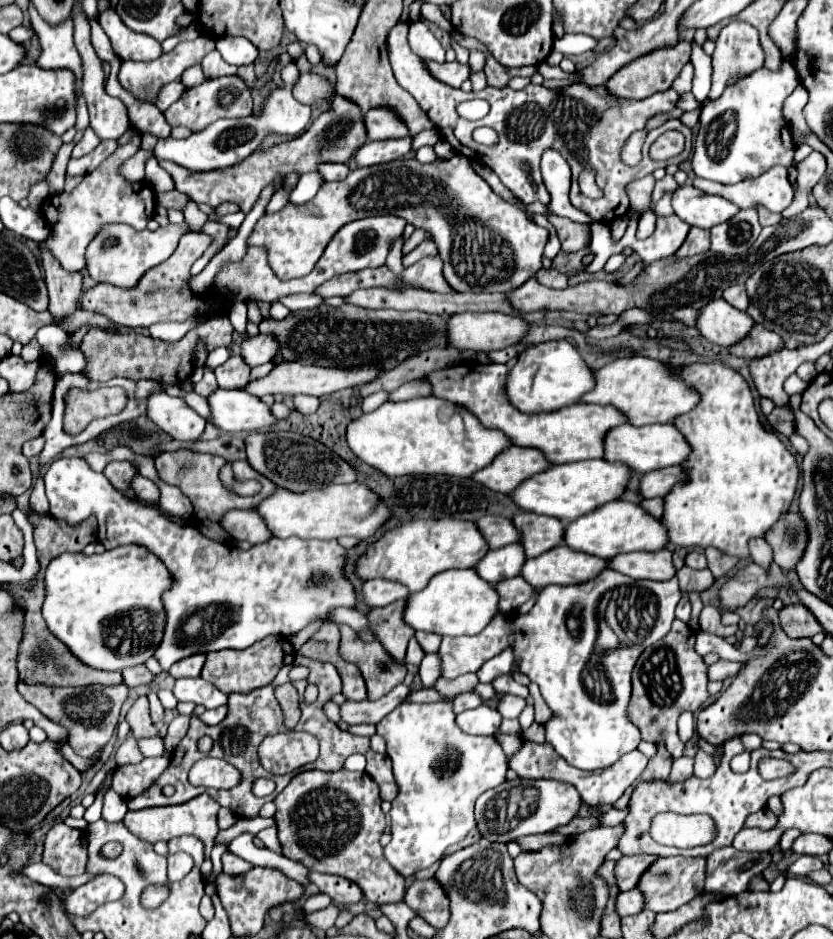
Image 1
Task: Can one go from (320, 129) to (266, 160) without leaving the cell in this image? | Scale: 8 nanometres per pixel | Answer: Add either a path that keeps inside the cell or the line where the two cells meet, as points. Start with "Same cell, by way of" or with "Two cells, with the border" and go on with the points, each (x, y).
Same cell, by way of (270, 156)

